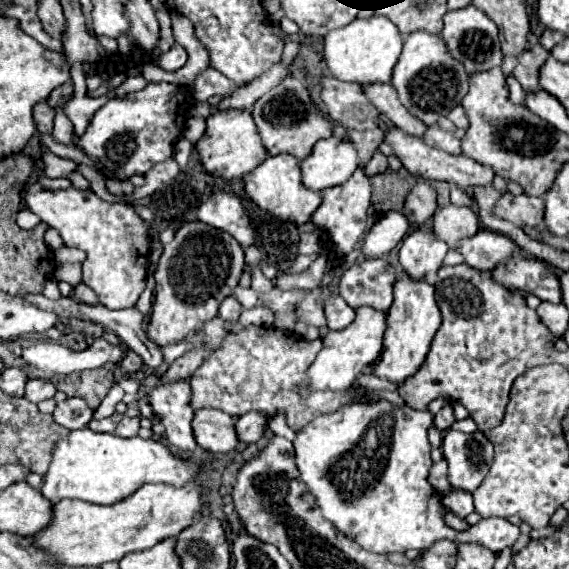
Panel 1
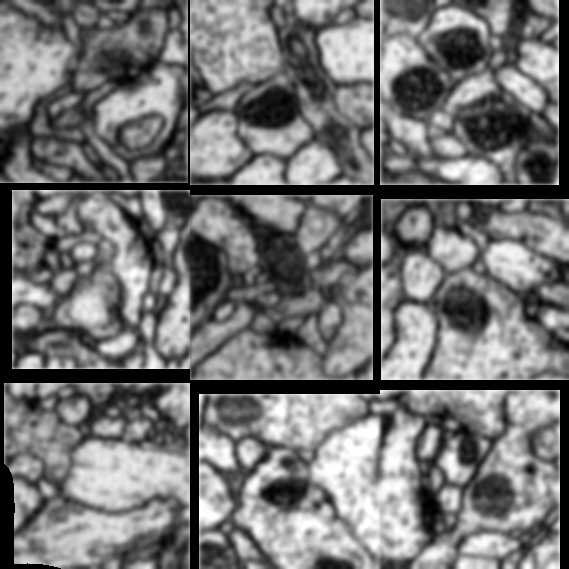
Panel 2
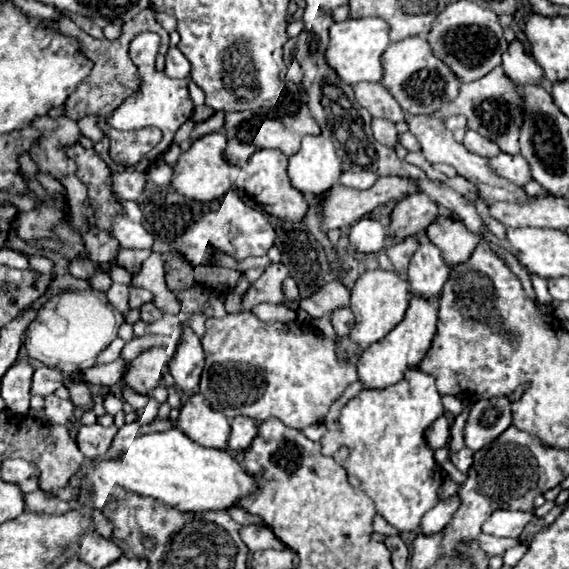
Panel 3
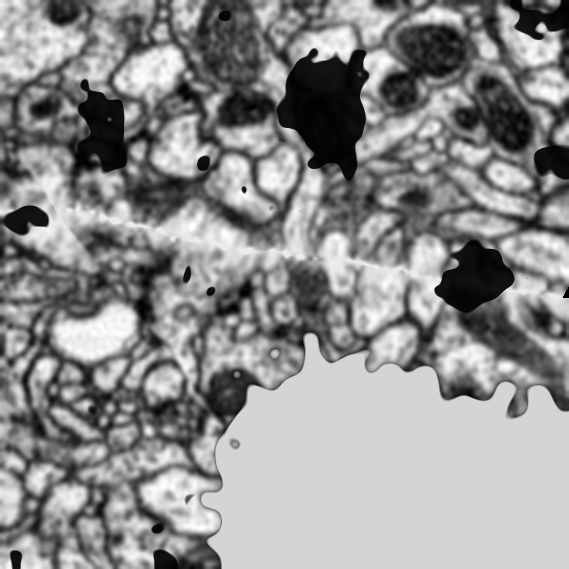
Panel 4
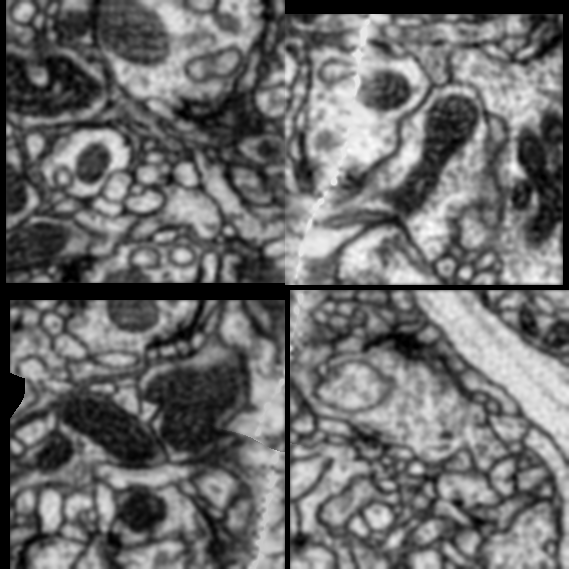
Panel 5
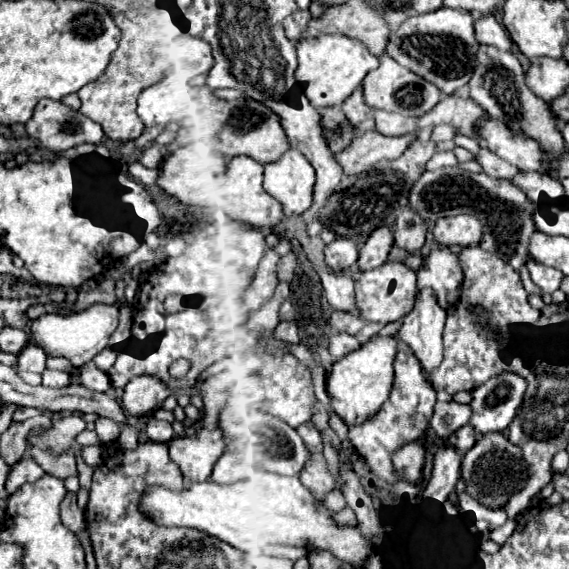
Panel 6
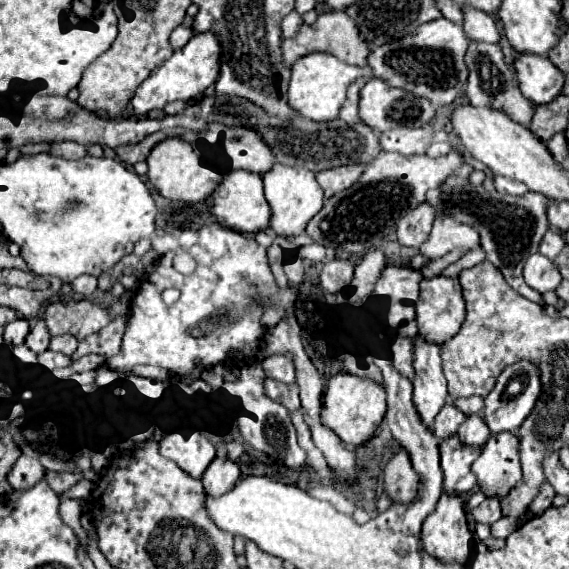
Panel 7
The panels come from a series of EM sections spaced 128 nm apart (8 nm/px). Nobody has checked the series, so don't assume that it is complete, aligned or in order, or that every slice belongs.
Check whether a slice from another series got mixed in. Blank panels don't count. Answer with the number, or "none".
5

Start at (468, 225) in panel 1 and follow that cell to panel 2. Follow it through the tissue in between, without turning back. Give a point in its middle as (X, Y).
(455, 252)

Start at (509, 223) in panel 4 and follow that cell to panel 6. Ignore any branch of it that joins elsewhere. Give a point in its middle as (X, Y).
(454, 231)

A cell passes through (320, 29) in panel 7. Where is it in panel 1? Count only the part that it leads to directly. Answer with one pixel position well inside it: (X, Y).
(419, 6)

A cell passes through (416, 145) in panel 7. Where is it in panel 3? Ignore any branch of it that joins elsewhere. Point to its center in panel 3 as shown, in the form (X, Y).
(374, 97)

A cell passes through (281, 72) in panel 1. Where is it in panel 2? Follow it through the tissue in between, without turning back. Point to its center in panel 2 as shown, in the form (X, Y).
(226, 101)

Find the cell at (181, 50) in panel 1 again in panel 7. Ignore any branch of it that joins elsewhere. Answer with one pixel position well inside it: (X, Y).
(180, 36)

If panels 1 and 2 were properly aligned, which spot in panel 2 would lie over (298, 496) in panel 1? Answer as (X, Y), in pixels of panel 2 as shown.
(307, 510)

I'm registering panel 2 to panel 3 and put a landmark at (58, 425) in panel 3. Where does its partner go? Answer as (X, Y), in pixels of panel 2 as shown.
(68, 417)

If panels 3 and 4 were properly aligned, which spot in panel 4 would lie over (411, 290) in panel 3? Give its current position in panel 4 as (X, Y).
(408, 293)

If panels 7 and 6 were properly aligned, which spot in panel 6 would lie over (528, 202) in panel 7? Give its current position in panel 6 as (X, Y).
(526, 192)

